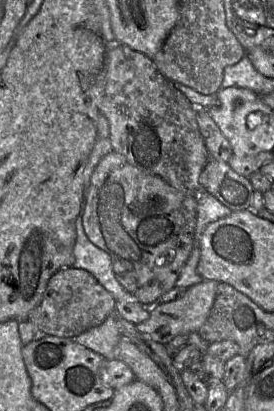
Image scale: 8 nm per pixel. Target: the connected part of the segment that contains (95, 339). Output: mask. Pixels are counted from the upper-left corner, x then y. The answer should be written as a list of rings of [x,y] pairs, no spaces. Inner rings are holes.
[[[115,311],[105,321],[71,339],[100,354],[106,360],[115,359],[116,346],[120,340],[118,315]]]

